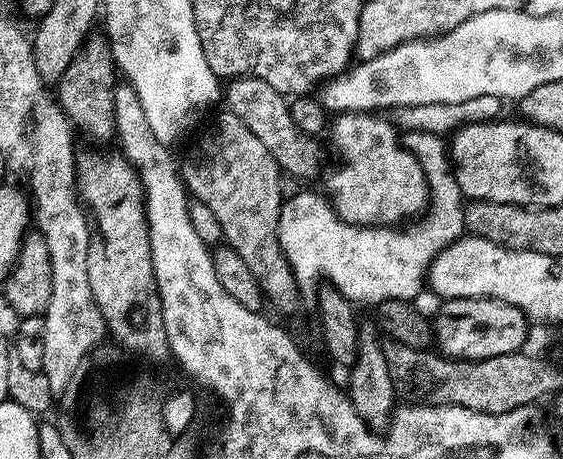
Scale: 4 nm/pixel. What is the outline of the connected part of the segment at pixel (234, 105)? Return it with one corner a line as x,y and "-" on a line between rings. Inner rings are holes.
240,76
232,79
224,89
223,96
225,104
227,102
228,111
237,115
243,124
251,132
253,136
257,137
257,140
261,141
261,144
265,148
269,149
270,155
280,166
280,169
287,175
287,173
297,178
315,178
319,174
319,169
323,166
323,150
319,147
320,139
318,137
301,132
296,126
296,121
293,120
291,105
286,98
286,95
277,92
271,84
261,80
260,78

